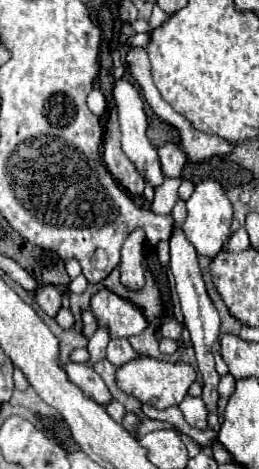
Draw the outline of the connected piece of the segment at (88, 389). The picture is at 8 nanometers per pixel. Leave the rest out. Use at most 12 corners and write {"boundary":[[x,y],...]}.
{"boundary":[[64,363],[68,381],[102,407],[112,403],[102,377],[86,363]]}

